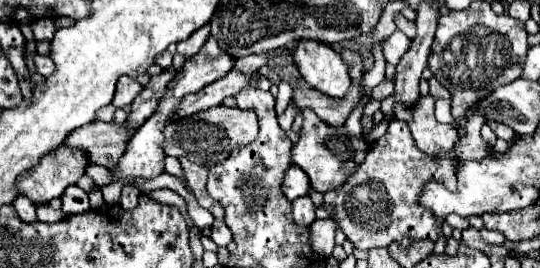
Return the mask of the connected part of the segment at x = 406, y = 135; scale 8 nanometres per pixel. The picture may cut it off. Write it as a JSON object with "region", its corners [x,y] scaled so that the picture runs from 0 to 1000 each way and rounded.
{"region":[[[730,440],[719,493],[681,545],[678,597],[633,694],[626,694],[626,709],[604,716],[600,754],[622,776],[630,858],[667,933],[707,925],[726,903],[759,918],[767,896],[781,888],[807,896],[819,866],[819,828],[811,828],[793,784],[781,784],[774,724],[793,672],[815,672],[833,709],[844,709],[844,604],[841,567],[793,582],[774,560],[752,455]]]}

